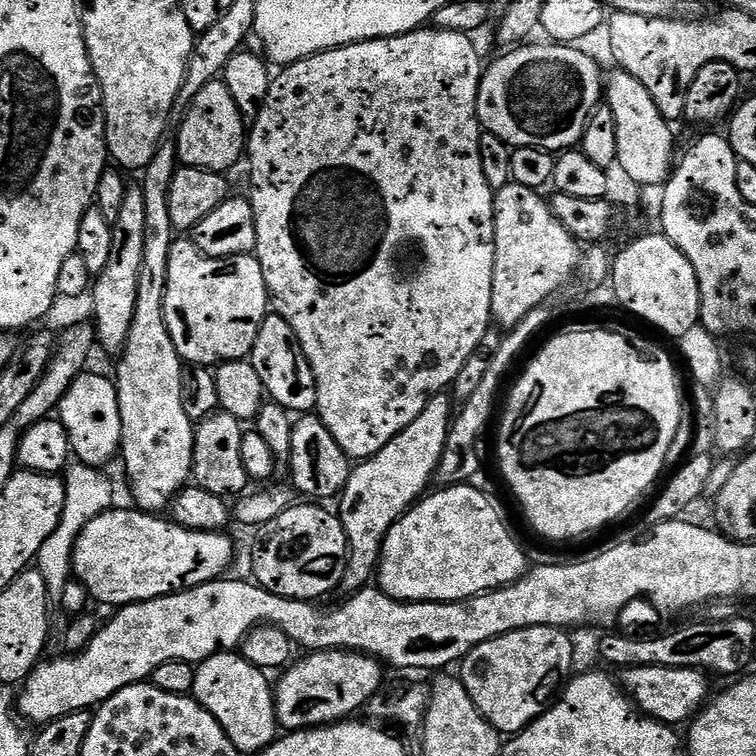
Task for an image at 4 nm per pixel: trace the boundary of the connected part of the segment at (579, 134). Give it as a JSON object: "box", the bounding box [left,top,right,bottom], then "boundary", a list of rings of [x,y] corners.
{"box":[476,42,602,154],"boundary":[[[529,42],[505,51],[492,65],[483,69],[480,89],[476,99],[476,117],[484,132],[494,134],[513,149],[540,148],[544,152],[559,154],[572,150],[584,139],[588,121],[592,119],[602,100],[602,76],[592,56],[583,52],[583,47],[569,46],[559,42]]]}

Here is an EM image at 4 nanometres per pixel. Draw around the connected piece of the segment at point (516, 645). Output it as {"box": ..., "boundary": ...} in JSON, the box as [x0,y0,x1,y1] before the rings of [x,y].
{"box":[458,626,573,734],"boundary":[[[534,626],[482,642],[459,661],[458,675],[480,713],[502,734],[515,734],[548,711],[573,675],[572,640],[563,628]]]}

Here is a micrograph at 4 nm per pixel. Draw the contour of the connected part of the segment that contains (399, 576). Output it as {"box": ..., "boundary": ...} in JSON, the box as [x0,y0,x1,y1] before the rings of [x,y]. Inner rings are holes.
{"box":[378,483,530,604],"boundary":[[[471,483],[450,484],[441,487],[440,492],[429,491],[405,512],[404,517],[391,528],[384,539],[380,555],[378,587],[390,598],[405,602],[435,602],[451,604],[463,602],[472,596],[495,592],[519,580],[530,567],[518,541],[512,537],[506,521],[484,492],[472,488]]]}

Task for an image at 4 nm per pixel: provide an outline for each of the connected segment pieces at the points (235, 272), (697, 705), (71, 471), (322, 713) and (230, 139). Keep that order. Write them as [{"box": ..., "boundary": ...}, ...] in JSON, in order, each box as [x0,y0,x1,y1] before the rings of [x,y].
[{"box":[164,239,270,366],"boundary":[[[177,239],[175,243],[173,243],[172,249],[170,250],[170,258],[168,259],[164,313],[166,314],[166,326],[170,330],[170,338],[178,350],[181,361],[190,364],[203,364],[205,366],[219,366],[226,363],[227,360],[243,360],[251,357],[254,338],[258,338],[258,330],[262,326],[262,322],[270,315],[270,297],[268,294],[268,287],[266,286],[266,278],[262,274],[262,266],[256,261],[255,255],[252,254],[227,256],[226,258],[218,258],[215,260],[209,256],[203,256],[203,254],[196,249],[191,239]]]},{"box":[618,666,709,726],"boundary":[[[634,666],[619,673],[618,683],[634,701],[637,708],[651,720],[669,726],[684,726],[708,703],[709,677],[699,668],[674,666]]]},{"box":[34,462,113,588],"boundary":[[[79,462],[69,463],[63,473],[62,479],[66,486],[66,506],[62,506],[62,518],[58,522],[58,530],[54,530],[54,534],[50,534],[46,542],[42,542],[42,550],[38,550],[34,561],[35,567],[44,573],[44,581],[49,588],[64,587],[68,580],[73,579],[72,555],[82,530],[86,530],[86,524],[94,522],[98,514],[113,507],[112,484],[103,476],[104,474],[101,469]]]},{"box":[275,651,385,732],"boundary":[[[309,651],[305,660],[297,659],[291,666],[283,669],[280,681],[275,681],[276,722],[281,729],[288,732],[299,732],[310,728],[331,726],[356,714],[363,704],[367,705],[385,683],[385,669],[379,660],[365,656],[362,652],[313,652]]]},{"box":[174,78,246,174],"boundary":[[[217,78],[204,86],[187,108],[180,133],[174,136],[179,163],[186,168],[204,168],[221,174],[239,160],[241,163],[246,152],[246,121],[223,79]]]}]

